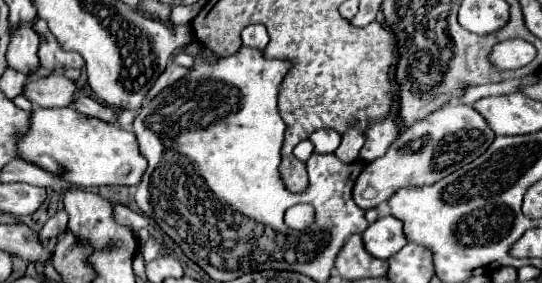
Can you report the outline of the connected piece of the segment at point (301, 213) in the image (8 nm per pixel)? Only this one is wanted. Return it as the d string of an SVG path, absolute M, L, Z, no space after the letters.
M309 204L294 205L290 207L284 216L285 223L291 229L304 231L314 221L315 210Z

